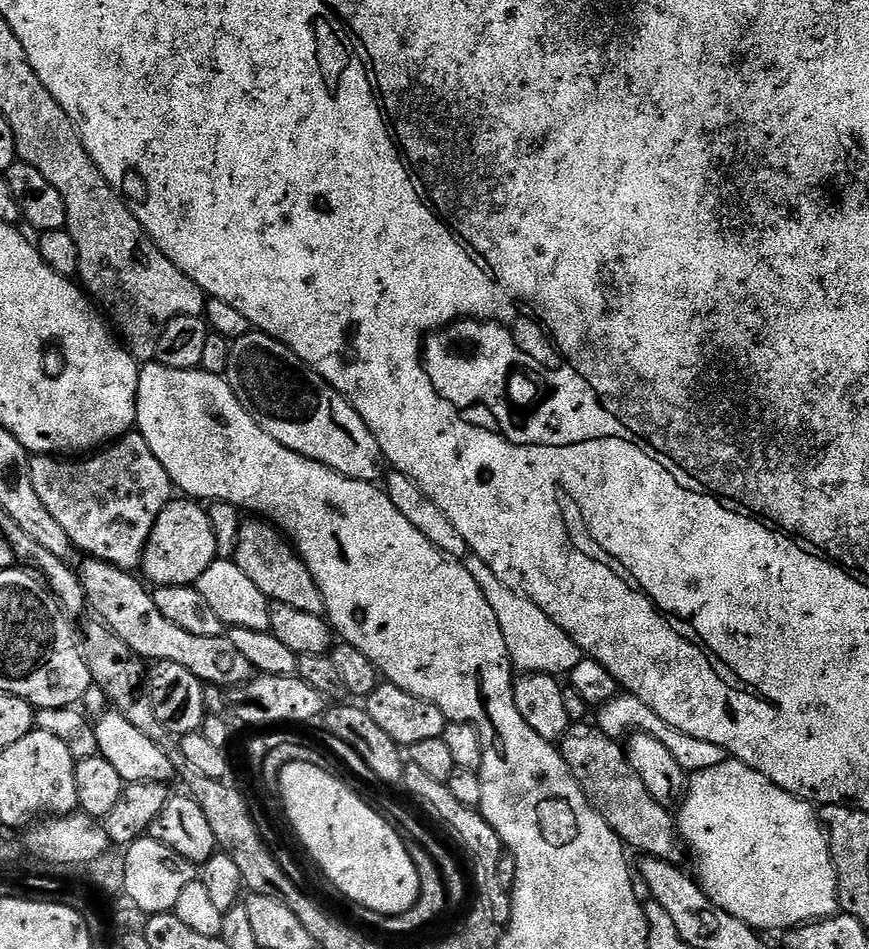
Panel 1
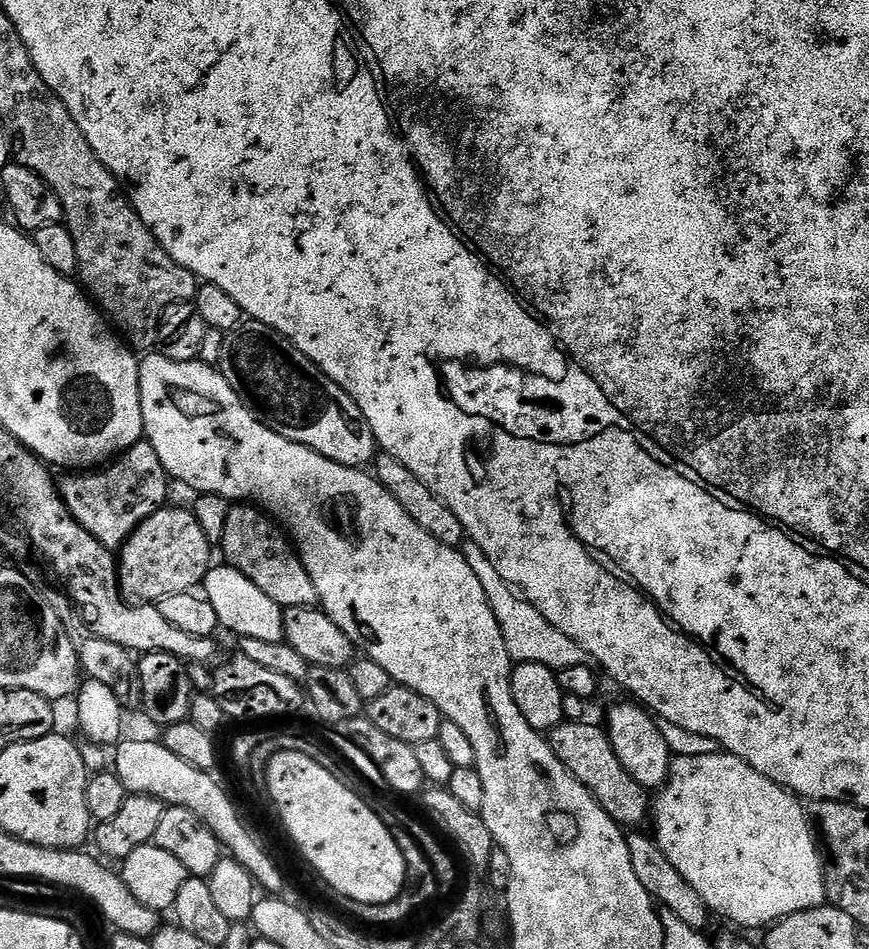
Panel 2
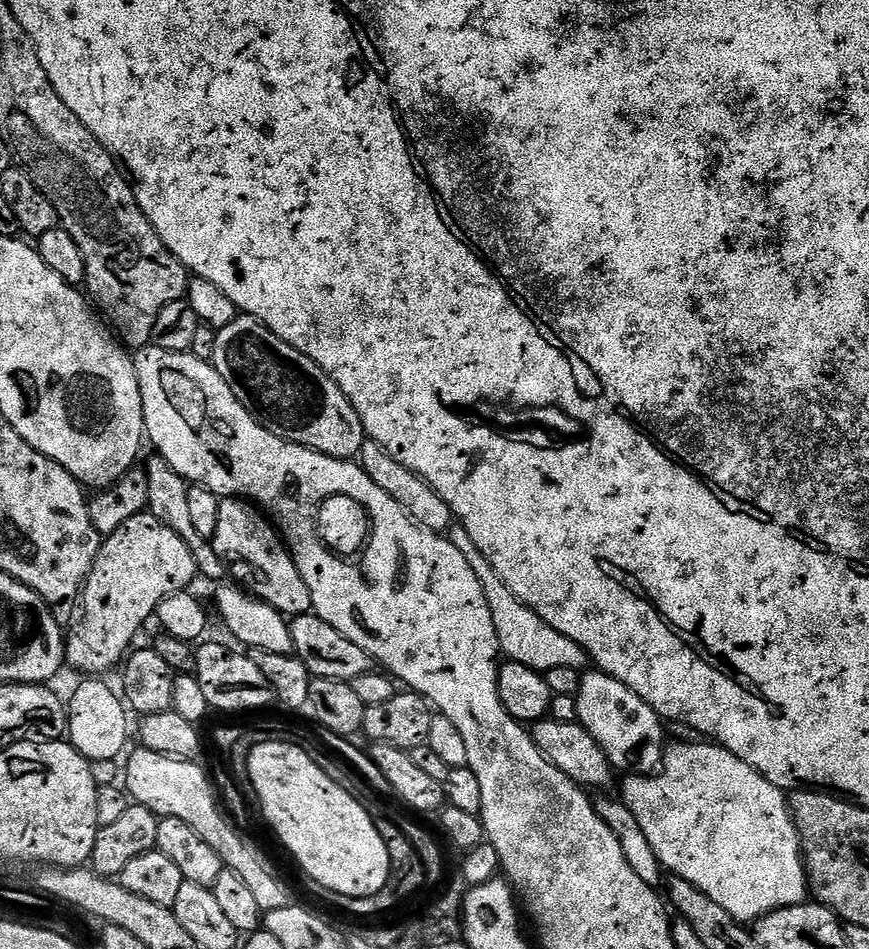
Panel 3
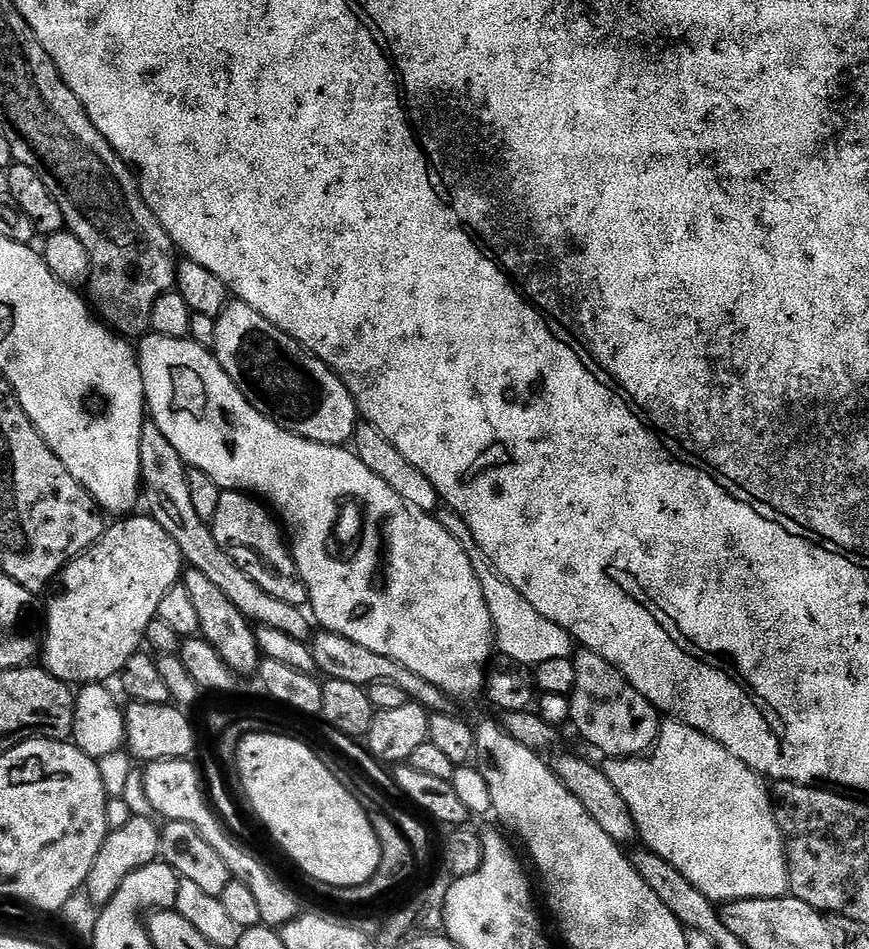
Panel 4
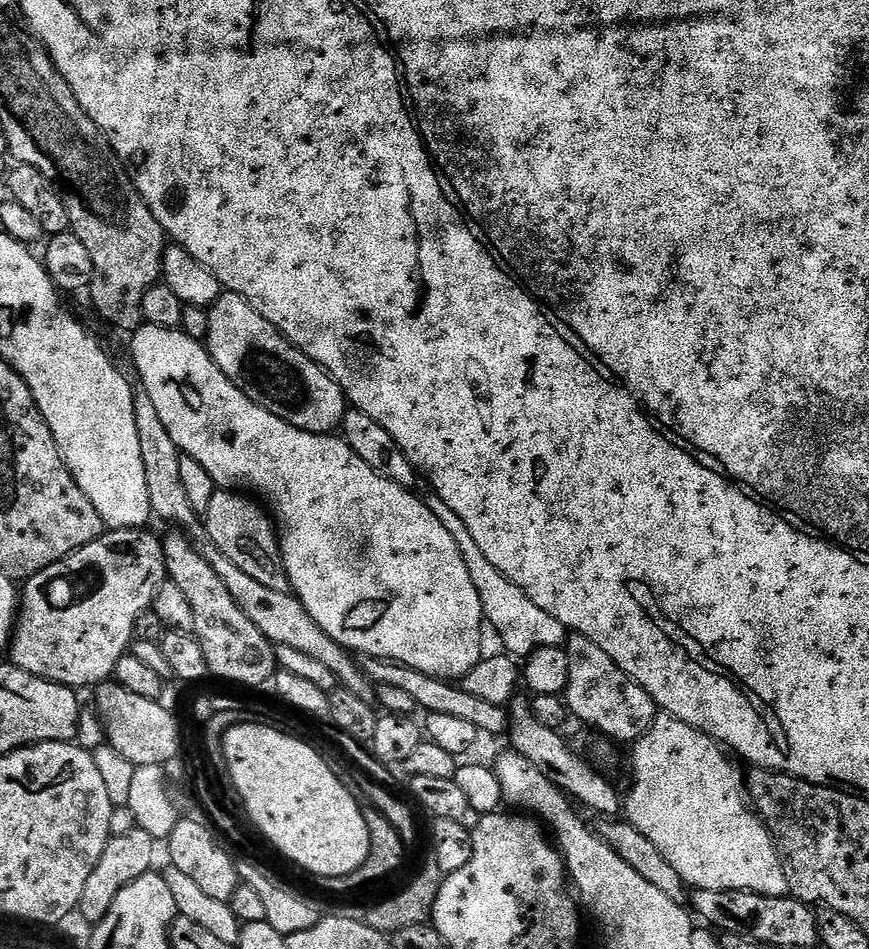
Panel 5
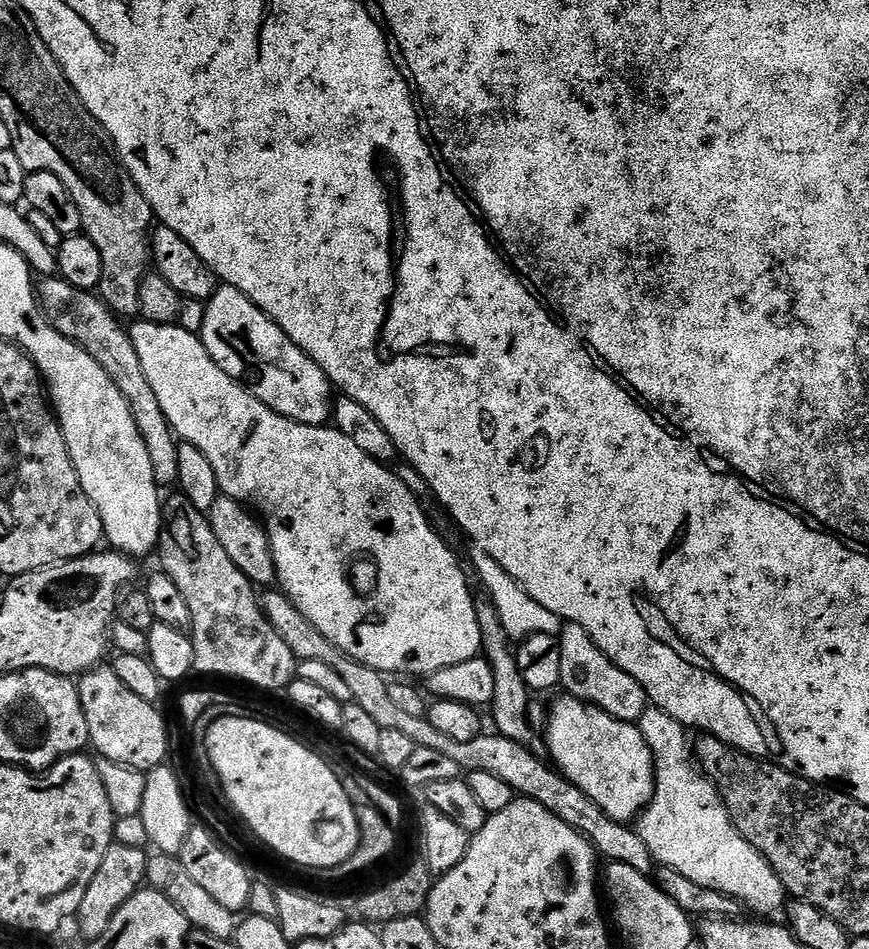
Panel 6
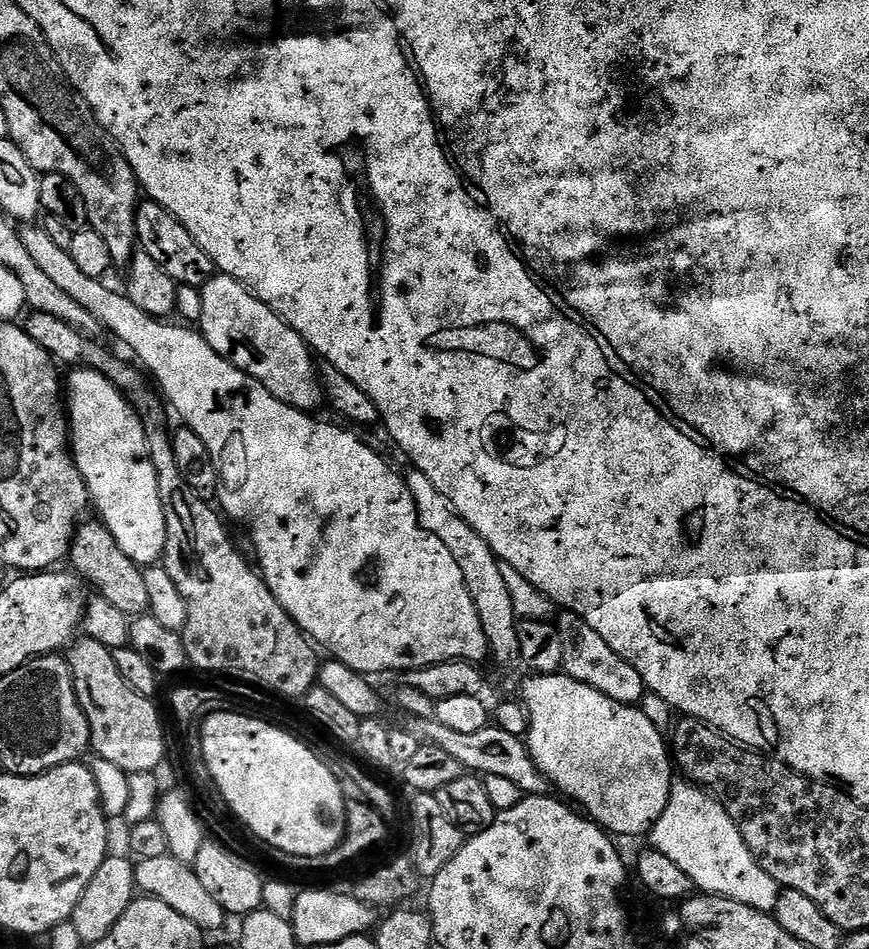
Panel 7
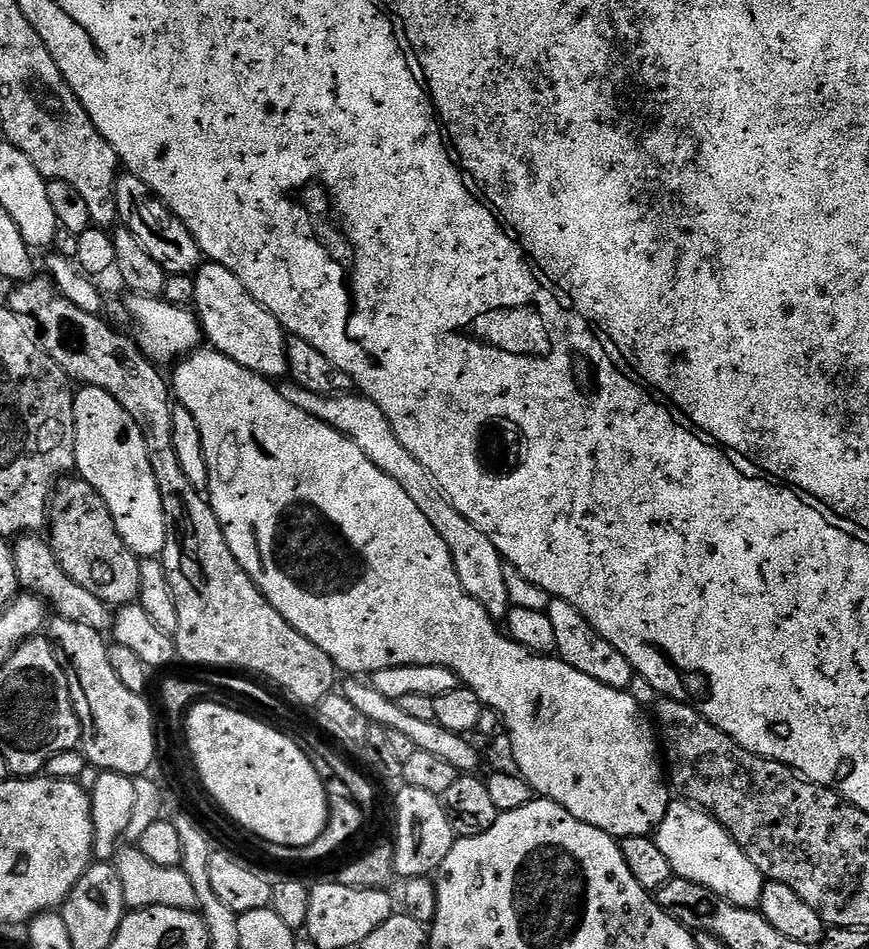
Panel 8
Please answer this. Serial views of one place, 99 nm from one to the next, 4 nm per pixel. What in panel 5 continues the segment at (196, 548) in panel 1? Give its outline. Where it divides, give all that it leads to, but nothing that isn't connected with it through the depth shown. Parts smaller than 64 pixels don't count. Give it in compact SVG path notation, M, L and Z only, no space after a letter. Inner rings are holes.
M144 528L105 531L100 539L71 552L64 560L35 572L22 584L18 619L10 637L11 663L43 680L73 690L95 689L113 679L118 658L129 651L138 632L140 615L149 611L152 600L168 575L164 541Z

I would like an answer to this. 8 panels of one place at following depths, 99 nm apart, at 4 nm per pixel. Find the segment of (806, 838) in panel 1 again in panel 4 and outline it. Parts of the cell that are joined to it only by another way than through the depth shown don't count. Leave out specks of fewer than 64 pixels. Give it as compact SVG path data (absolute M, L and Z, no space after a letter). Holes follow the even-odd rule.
M668 718L661 723L658 738L647 754L608 758L602 767L614 790L625 800L643 847L658 854L658 858L666 858L706 898L723 906L731 900L789 895L788 856L784 853L784 835L776 821L769 785L742 758L734 758L726 746L681 720Z

